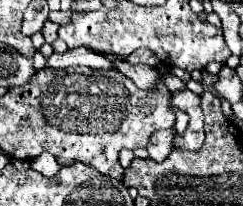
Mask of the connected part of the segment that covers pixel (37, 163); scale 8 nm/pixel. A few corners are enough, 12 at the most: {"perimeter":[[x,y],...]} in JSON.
{"perimeter":[[40,153],[30,167],[50,177],[58,173],[58,163],[52,155]]}

